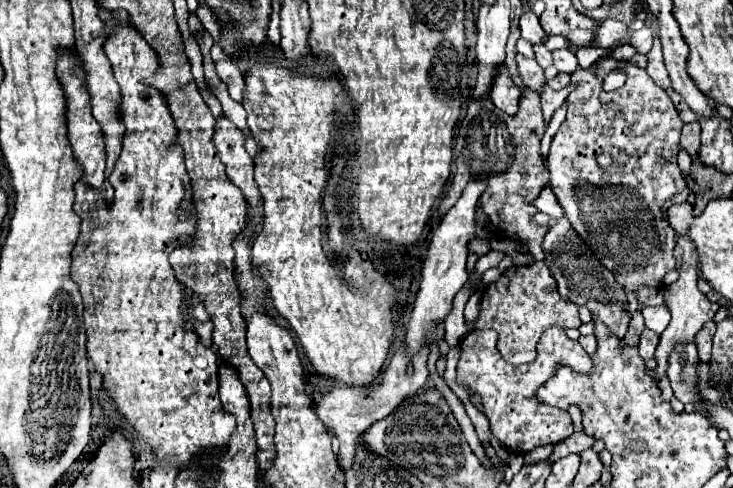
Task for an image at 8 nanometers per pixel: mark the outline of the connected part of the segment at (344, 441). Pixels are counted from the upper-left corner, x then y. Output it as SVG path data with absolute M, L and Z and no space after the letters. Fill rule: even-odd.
M428 344L420 350L420 354L416 354L412 358L414 364L414 374L406 376L406 364L410 362L410 358L406 358L404 348L396 350L396 354L392 356L388 368L382 372L382 380L376 386L370 386L368 390L360 390L356 386L338 386L332 388L316 406L316 414L318 418L326 424L328 430L332 430L338 438L340 438L340 449L338 453L339 464L346 472L350 470L350 466L354 464L354 440L360 432L364 432L368 426L372 426L374 422L378 422L380 418L386 418L400 402L404 402L406 398L410 398L412 394L416 394L428 378L428 370L426 370L426 358L428 358Z

